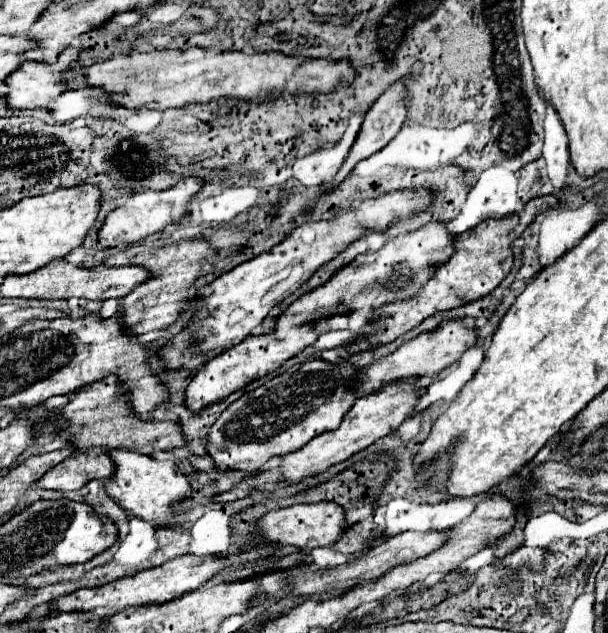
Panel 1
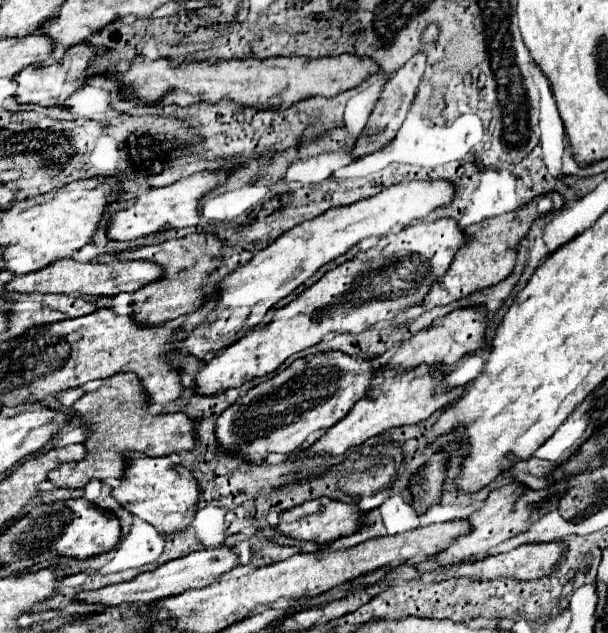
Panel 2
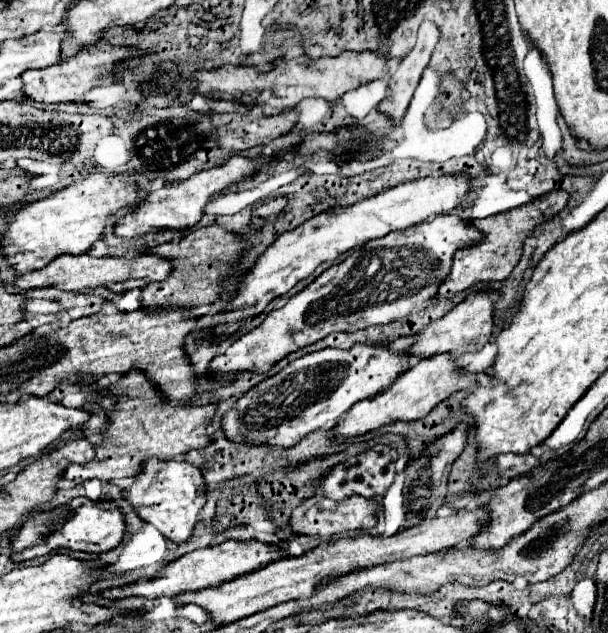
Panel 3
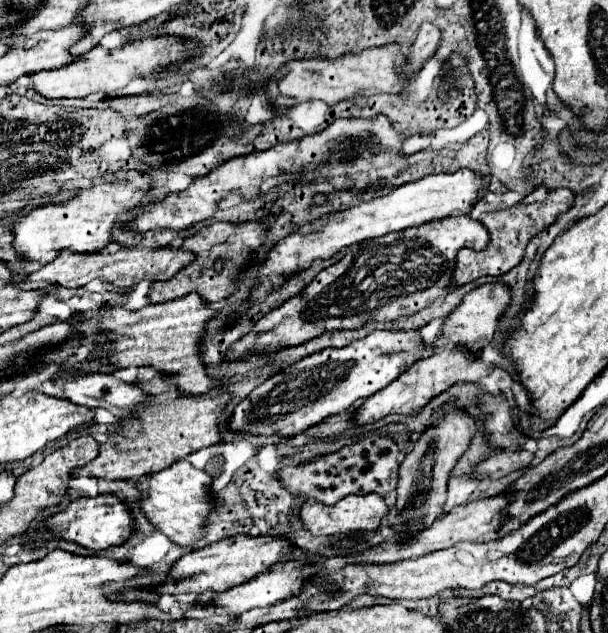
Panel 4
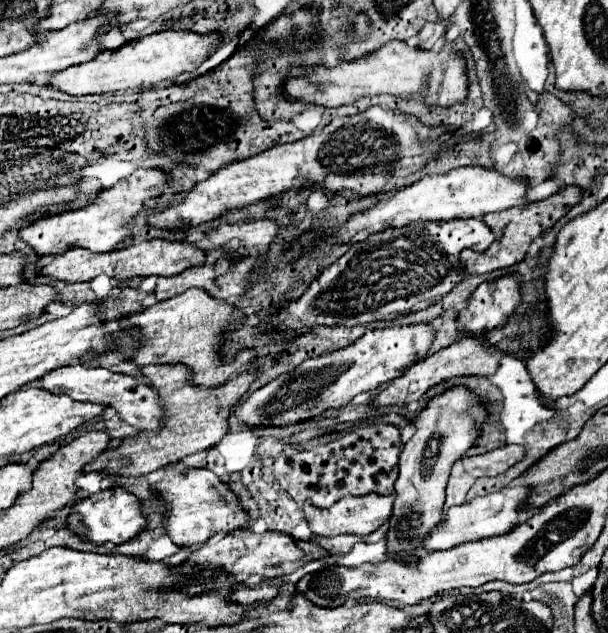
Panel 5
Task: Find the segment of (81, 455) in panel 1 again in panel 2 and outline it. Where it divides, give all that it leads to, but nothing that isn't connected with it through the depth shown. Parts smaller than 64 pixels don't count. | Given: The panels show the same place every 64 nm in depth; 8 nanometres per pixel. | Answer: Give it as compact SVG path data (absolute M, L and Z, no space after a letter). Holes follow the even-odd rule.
M134 372L114 374L106 384L94 392L86 392L80 402L76 402L74 412L84 418L84 422L96 424L96 430L86 438L88 456L76 464L60 464L52 470L48 478L56 486L64 488L84 488L90 480L122 478L126 472L126 452L140 452L146 456L168 456L174 452L192 450L196 446L196 422L184 412L174 414L150 414L148 396L144 394L142 382Z

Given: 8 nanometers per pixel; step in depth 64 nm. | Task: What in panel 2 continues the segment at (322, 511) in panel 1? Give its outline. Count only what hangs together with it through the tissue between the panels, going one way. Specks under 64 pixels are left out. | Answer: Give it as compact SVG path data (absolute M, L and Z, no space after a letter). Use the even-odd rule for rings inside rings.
M316 498L316 500L308 500L300 506L294 506L286 512L282 512L276 528L282 534L292 536L296 540L328 544L338 536L346 536L346 534L356 532L362 526L362 518L364 518L364 512L360 510L358 504L346 504L342 500L330 500L330 498Z

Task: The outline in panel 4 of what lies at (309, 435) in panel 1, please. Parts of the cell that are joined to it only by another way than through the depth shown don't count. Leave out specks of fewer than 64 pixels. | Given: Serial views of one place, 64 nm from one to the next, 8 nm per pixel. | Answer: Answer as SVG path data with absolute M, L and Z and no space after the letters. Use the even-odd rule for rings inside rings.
M374 330L344 348L326 348L318 354L310 354L270 376L234 408L230 428L266 436L298 434L332 414L348 410L354 400L372 396L424 356L426 342L420 330Z

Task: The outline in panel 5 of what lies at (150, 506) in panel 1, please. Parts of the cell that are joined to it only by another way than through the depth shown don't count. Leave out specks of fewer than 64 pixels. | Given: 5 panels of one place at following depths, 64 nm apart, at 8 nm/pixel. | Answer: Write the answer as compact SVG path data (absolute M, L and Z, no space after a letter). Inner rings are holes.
M178 468L152 484L168 504L166 534L178 546L200 548L216 534L228 534L250 524L250 514L240 506L236 494L214 472L206 468Z

